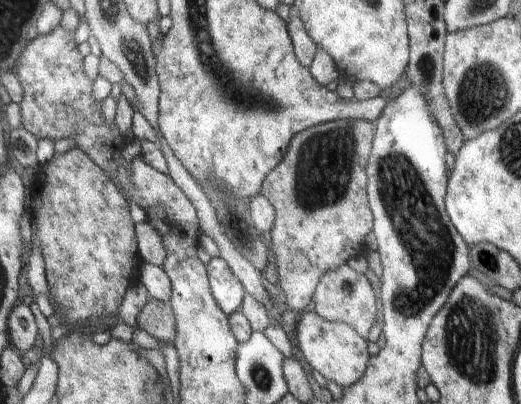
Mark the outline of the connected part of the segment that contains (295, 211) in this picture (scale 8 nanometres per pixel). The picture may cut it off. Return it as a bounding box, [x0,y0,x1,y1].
[262,119,377,318]

